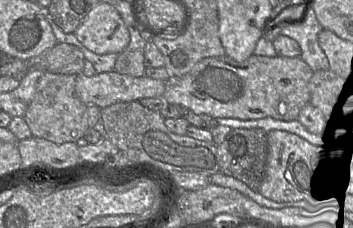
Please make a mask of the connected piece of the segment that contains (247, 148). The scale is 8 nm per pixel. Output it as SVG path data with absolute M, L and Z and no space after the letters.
M261 128L232 129L223 142L217 145L220 172L234 177L253 191L260 192L260 186L266 176L268 162L268 133Z

